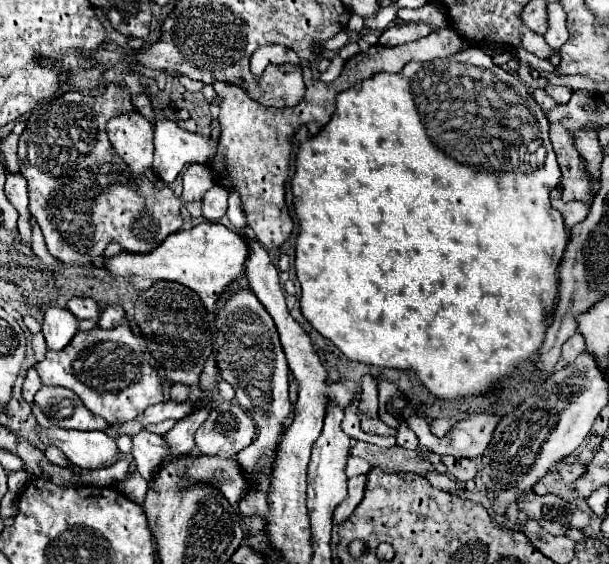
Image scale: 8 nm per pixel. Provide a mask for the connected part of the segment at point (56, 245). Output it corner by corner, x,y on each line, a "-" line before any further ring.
110,83
102,95
86,95
70,91
38,105
20,135
18,165
20,175
28,181
30,213
44,233
46,247
66,267
78,267
84,271
96,269
94,261
102,257
104,249
116,241
128,253
150,253
168,235
182,229
180,205
182,201
172,193
158,193
158,183
148,177
134,177
128,165
114,153
114,147
106,135
106,123
122,113
136,111
132,95
124,85

